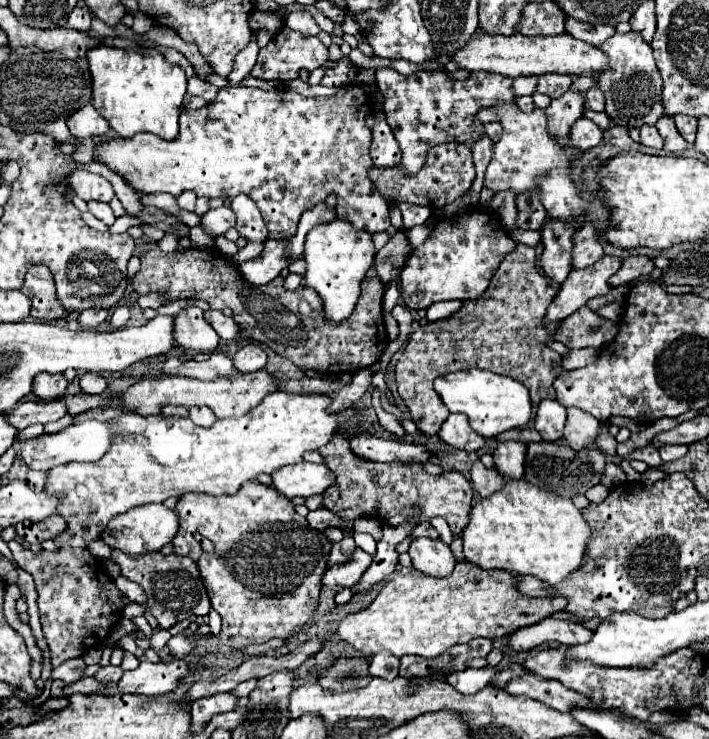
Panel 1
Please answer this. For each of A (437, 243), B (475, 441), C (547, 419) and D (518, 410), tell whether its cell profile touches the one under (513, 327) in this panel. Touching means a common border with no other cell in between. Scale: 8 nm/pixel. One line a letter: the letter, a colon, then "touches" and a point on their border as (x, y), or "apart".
A: touches (493, 275)
B: touches (441, 424)
C: touches (542, 400)
D: touches (480, 368)

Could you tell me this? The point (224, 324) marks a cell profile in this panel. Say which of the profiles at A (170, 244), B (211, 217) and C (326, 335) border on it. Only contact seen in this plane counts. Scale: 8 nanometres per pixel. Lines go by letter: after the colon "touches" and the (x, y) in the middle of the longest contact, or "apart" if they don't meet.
A: apart
B: apart
C: touches (238, 325)

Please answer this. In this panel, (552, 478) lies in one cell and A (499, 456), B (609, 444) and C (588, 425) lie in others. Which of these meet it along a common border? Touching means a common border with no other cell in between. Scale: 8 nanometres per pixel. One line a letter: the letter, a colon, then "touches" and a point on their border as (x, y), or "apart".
A: touches (524, 460)
B: touches (602, 452)
C: touches (578, 449)

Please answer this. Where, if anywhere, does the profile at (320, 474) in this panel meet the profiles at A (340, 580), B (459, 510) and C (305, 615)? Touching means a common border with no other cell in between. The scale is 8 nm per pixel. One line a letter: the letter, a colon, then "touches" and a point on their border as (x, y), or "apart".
A: apart
B: touches (331, 472)
C: touches (281, 492)

